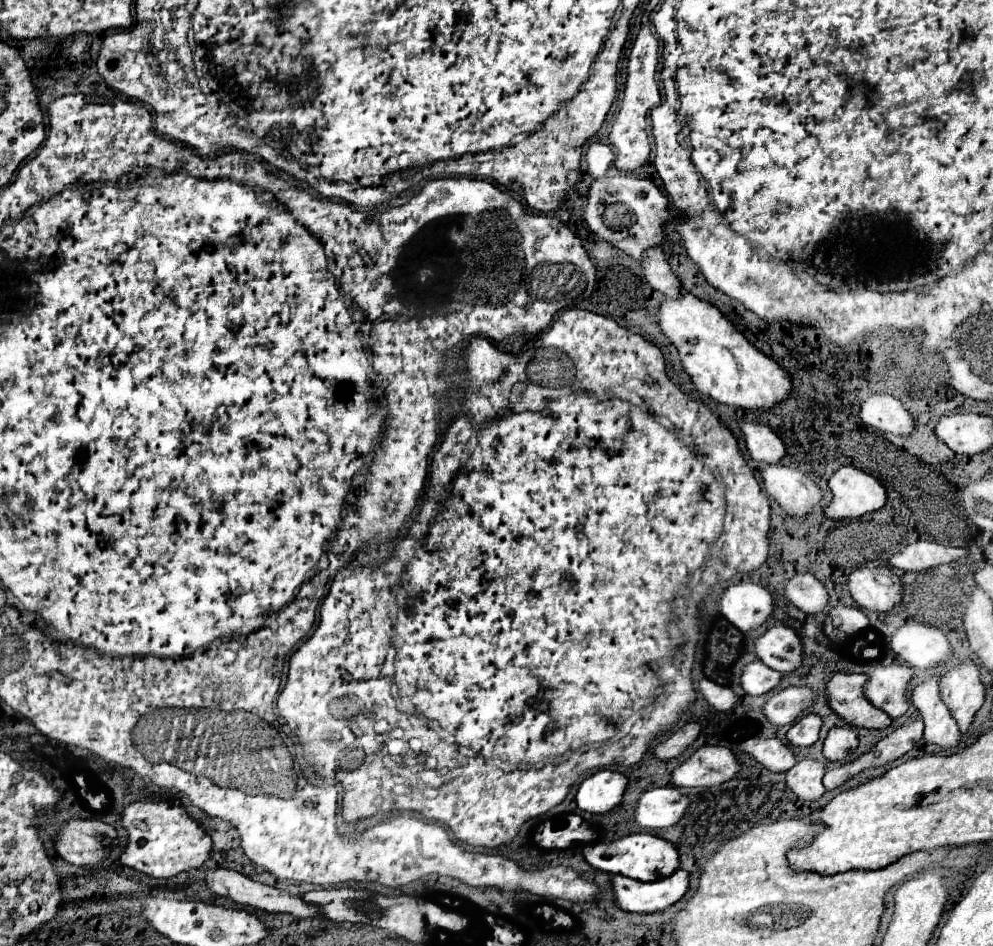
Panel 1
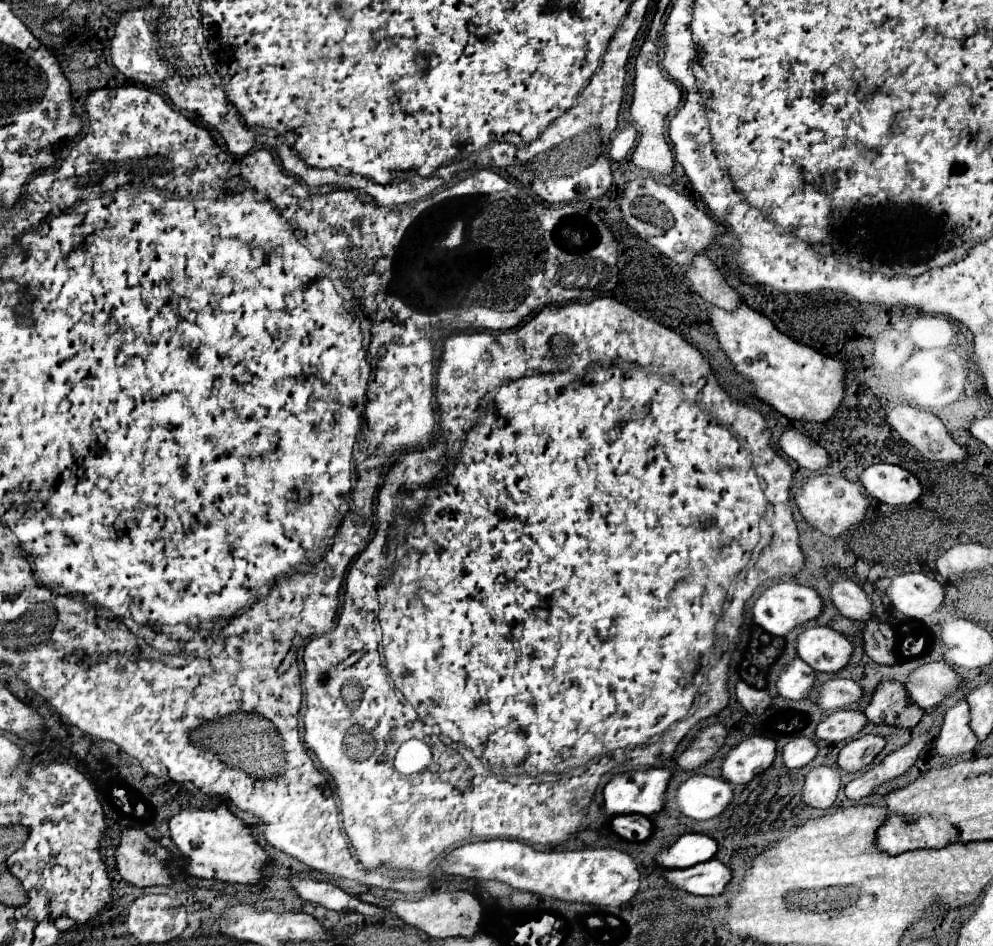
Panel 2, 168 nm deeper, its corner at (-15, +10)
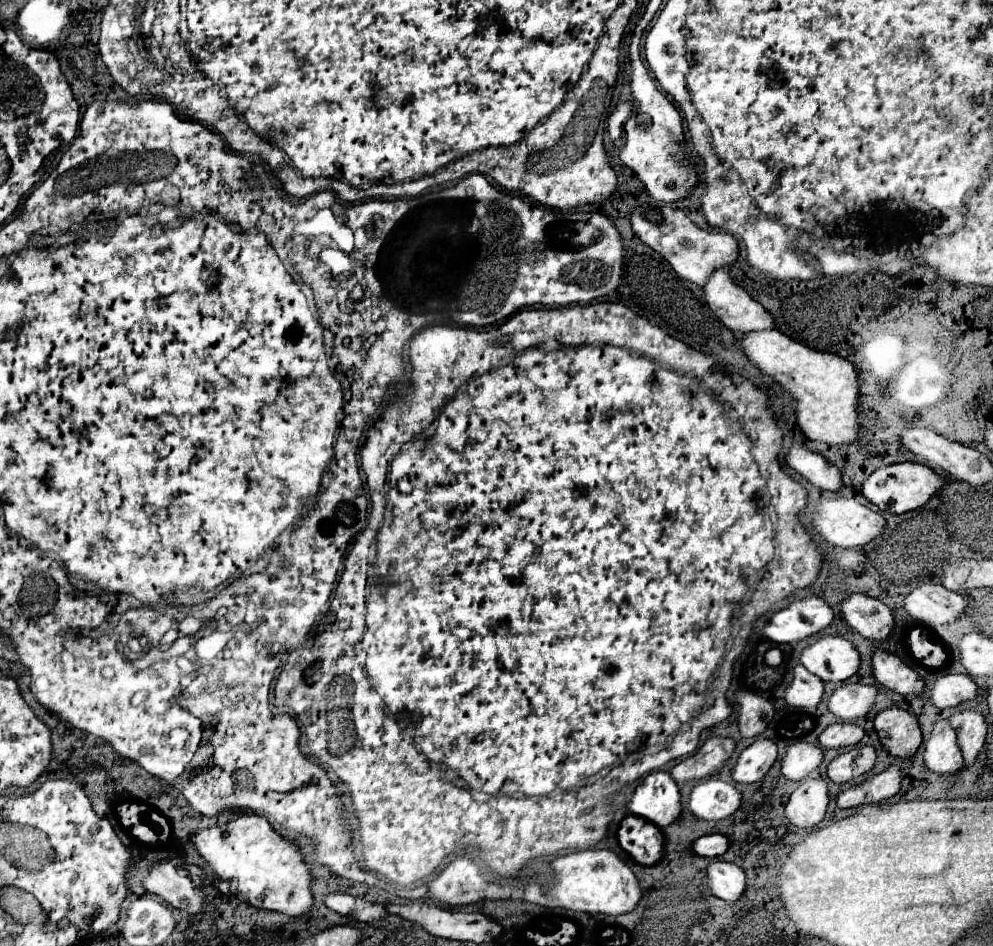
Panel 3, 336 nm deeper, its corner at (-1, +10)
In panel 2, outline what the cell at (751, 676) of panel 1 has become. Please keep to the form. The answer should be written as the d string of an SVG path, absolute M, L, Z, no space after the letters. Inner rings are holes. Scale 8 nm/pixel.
M800 658L792 660L778 680L778 692L788 700L808 698L814 686L816 686L816 672Z

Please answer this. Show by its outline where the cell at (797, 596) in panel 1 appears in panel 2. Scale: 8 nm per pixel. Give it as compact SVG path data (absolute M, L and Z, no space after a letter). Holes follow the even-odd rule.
M840 580L832 584L830 598L834 606L842 612L842 616L850 620L868 622L874 616L874 604L870 596L852 580Z

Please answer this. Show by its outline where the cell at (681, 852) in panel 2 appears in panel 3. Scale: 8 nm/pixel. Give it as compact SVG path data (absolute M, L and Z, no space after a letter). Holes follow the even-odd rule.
M710 834L710 836L700 836L692 842L690 852L696 856L706 856L706 858L716 858L728 850L728 838L722 834Z

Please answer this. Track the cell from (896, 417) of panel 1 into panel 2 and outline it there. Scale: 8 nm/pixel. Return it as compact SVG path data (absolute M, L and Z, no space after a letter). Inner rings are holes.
M900 404L892 408L886 420L900 434L902 440L914 446L928 460L954 464L964 462L968 458L966 448L956 444L946 432L944 424L926 410Z

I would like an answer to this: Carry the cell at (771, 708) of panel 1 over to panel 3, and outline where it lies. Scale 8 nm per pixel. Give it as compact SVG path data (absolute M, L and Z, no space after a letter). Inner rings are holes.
M842 684L828 698L828 710L848 722L864 718L876 700L876 688L866 684Z

